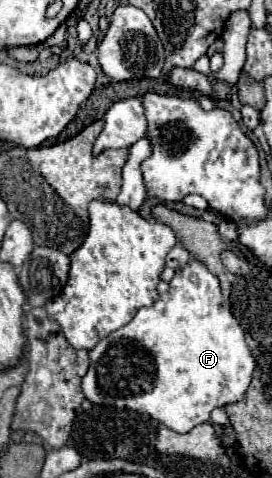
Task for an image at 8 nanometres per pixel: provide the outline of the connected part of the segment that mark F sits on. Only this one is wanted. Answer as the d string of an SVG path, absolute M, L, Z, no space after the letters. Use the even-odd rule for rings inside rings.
M195 258L175 270L169 290L159 294L153 306L137 310L129 324L99 340L97 346L89 350L89 358L91 364L83 378L83 394L87 400L149 414L179 434L191 432L195 426L207 422L213 408L243 400L255 372L255 358L241 326L233 322L231 312L223 312L219 280Z

